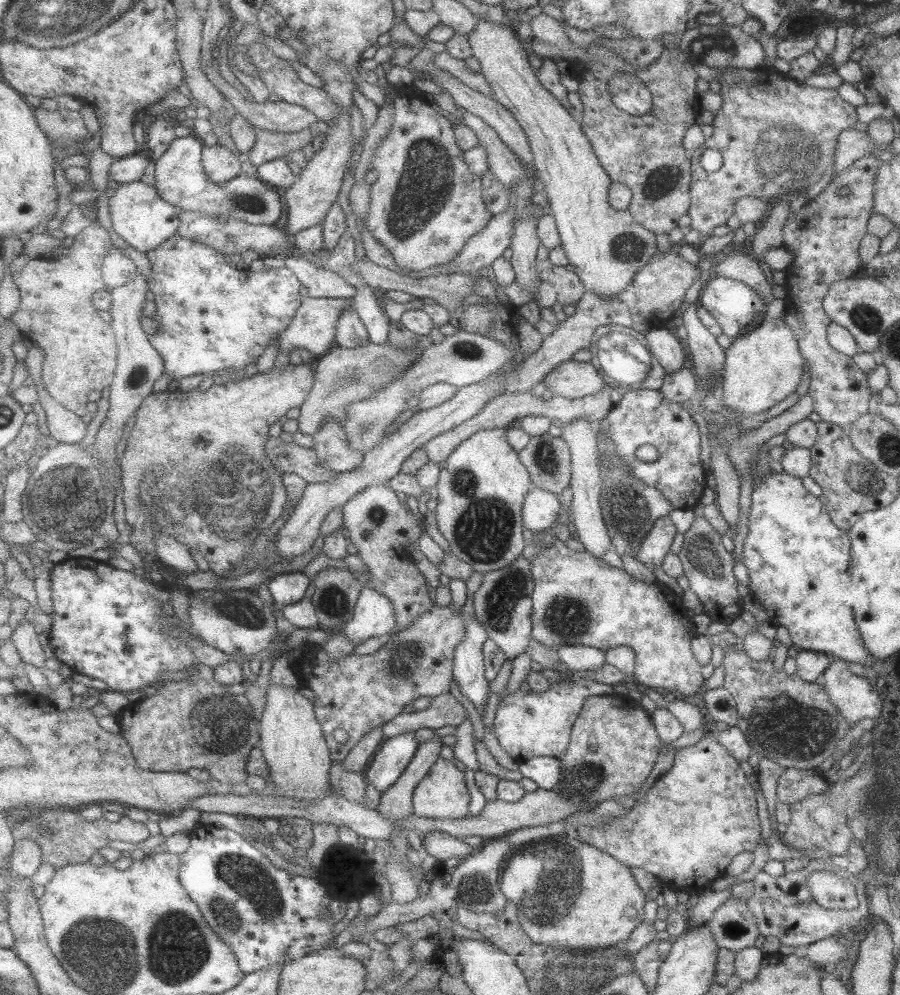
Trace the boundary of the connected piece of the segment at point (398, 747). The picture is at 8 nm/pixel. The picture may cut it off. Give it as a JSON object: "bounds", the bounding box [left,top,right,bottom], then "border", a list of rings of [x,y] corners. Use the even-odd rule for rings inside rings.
{"bounds":[366,730,422,796],"border":[[[410,730],[386,740],[366,771],[367,779],[381,791],[382,796],[402,778],[417,750],[422,746],[415,732],[416,730]]]}

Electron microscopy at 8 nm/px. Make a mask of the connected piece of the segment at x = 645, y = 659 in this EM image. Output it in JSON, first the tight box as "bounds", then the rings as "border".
{"bounds":[532,539,705,698],"border":[[[560,539],[544,548],[532,561],[537,584],[533,594],[534,639],[556,650],[570,645],[592,646],[605,651],[628,646],[635,650],[633,680],[641,688],[652,687],[661,692],[672,692],[681,698],[703,691],[705,679],[702,677],[702,665],[691,649],[692,638],[697,636],[697,629],[692,616],[687,614],[688,608],[682,603],[682,597],[669,587],[660,588],[655,583],[646,584],[626,569],[611,566],[586,550],[571,550],[566,541]]]}

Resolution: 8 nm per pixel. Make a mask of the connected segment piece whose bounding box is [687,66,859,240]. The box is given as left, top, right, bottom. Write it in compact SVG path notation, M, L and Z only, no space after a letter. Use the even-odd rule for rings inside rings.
M733 66L722 67L719 83L721 84L719 94L722 97L723 103L721 108L714 112L712 124L713 134L705 140L704 144L700 146L700 148L694 150L694 152L690 155L692 169L691 189L689 190L691 205L688 207L687 214L692 219L691 229L700 232L704 240L710 238L710 236L713 236L714 228L716 228L716 226L726 224L728 218L734 214L735 204L741 198L752 196L754 198L759 198L760 200L773 203L782 198L782 196L788 196L788 192L792 192L792 194L790 194L792 198L788 198L792 200L794 197L812 188L812 186L816 184L822 178L822 176L828 172L828 170L830 170L832 164L835 164L836 158L834 157L836 157L838 135L842 131L854 129L856 122L859 120L857 115L857 107L852 106L849 102L846 102L839 95L837 90L808 86L808 84L804 83L803 81L790 78L787 76L787 74L781 73L778 70L771 71L770 69L763 67L756 69L745 69ZM707 149L716 149L717 151L720 151L720 153L722 153L722 157L724 158L722 166L715 172L707 172L702 165L700 165L700 158L703 152Z

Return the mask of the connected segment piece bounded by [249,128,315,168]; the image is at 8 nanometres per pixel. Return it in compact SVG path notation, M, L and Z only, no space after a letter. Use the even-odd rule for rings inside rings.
M257 128L257 131L259 143L249 155L249 159L258 168L274 160L287 159L288 155L298 150L304 151L315 141L312 129L291 133L272 132L263 128Z

